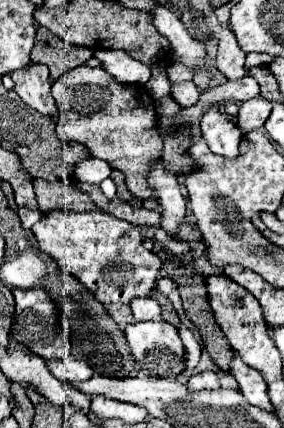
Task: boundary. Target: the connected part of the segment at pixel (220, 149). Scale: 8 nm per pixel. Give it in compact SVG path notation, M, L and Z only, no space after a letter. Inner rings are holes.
M210 110L200 120L202 134L214 154L234 158L238 156L238 144L242 134L238 132L236 124L230 120L228 114L220 110Z

